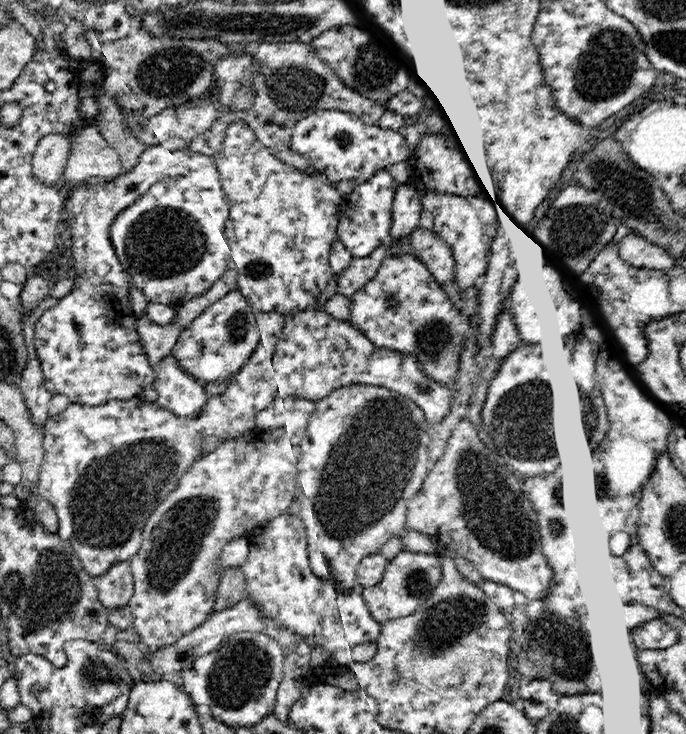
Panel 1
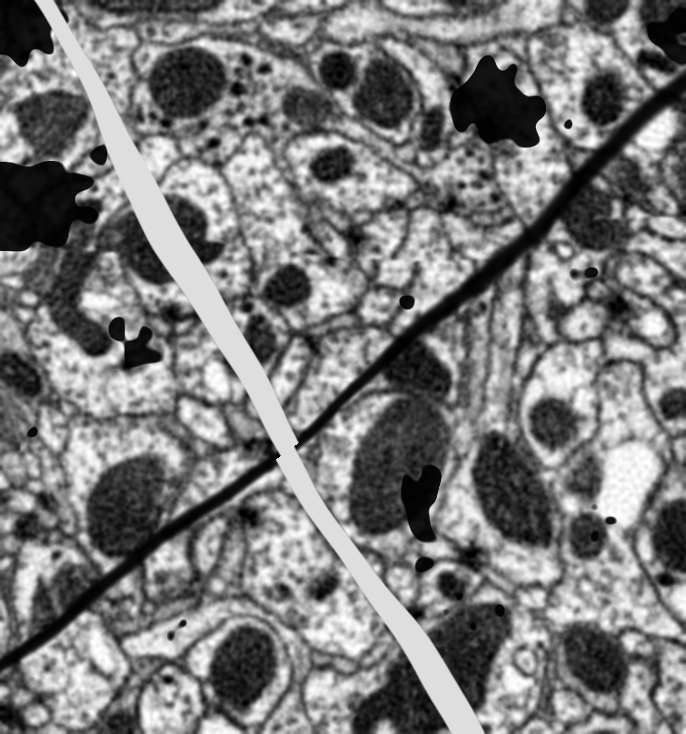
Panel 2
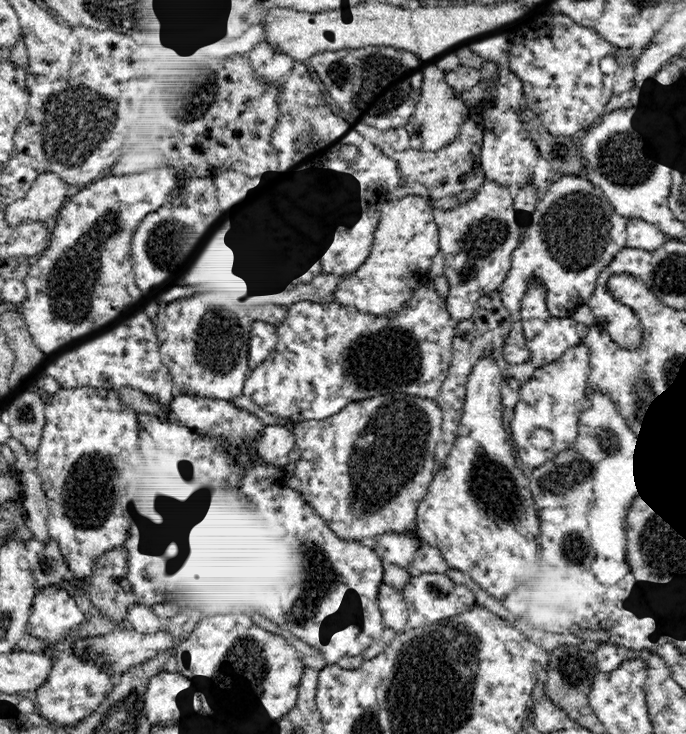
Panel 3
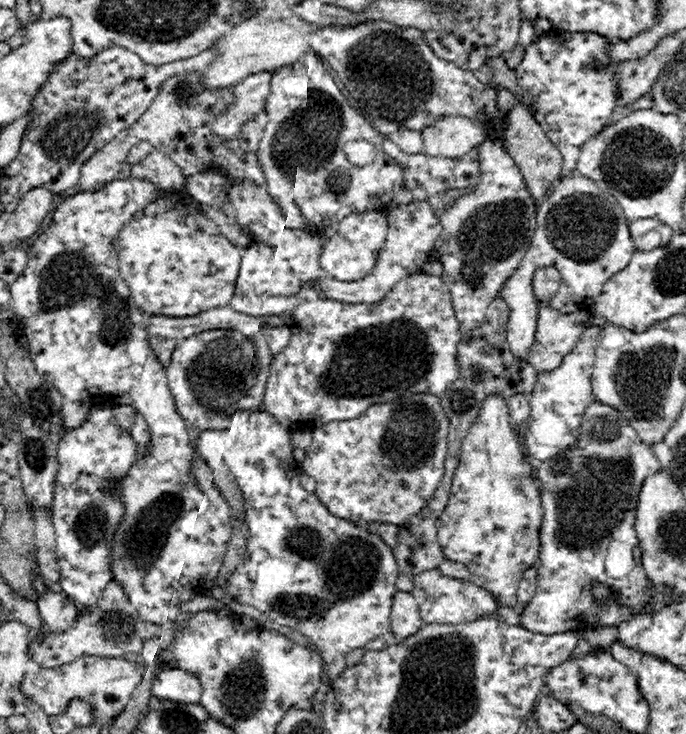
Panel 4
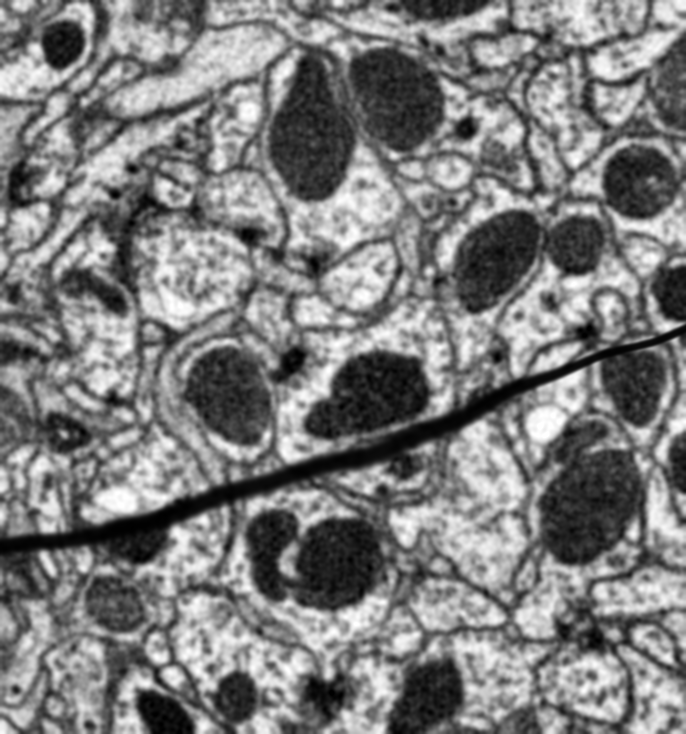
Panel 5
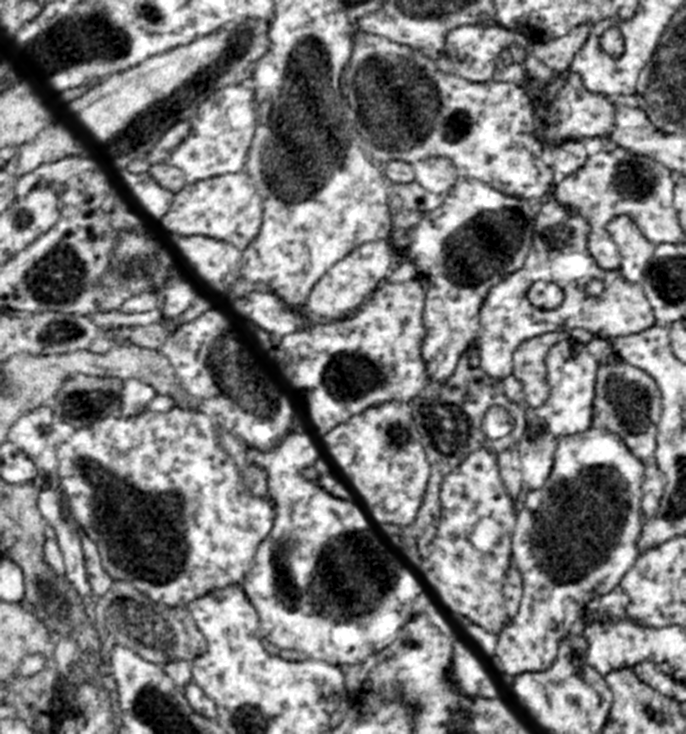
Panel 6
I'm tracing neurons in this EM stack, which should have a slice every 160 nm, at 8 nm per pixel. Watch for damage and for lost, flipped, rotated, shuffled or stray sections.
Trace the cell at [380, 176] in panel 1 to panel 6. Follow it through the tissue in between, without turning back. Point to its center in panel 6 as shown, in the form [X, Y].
[347, 283]

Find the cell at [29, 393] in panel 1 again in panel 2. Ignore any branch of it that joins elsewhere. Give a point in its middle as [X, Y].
[53, 429]

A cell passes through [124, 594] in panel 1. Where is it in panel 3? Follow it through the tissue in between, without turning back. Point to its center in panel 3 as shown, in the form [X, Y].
[111, 590]

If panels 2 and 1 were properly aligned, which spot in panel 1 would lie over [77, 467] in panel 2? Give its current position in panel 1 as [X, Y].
[56, 466]

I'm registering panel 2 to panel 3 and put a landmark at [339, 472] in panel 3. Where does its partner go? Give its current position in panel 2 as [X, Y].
[357, 472]

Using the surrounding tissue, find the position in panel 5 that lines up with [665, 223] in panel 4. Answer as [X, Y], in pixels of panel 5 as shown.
[666, 243]

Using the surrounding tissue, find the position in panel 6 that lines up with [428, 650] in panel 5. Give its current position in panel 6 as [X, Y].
[444, 647]

